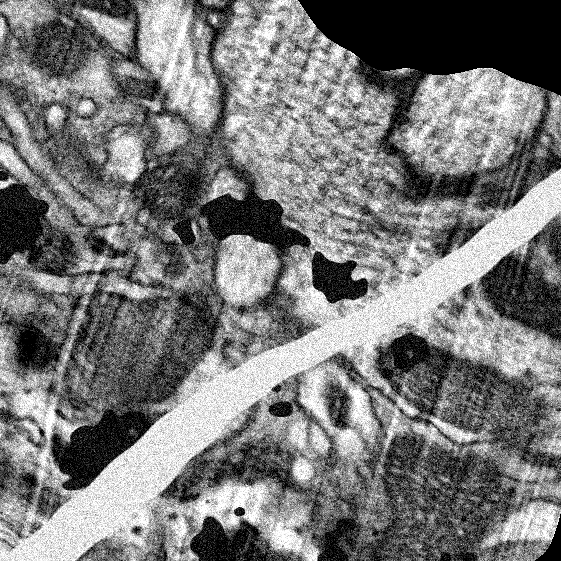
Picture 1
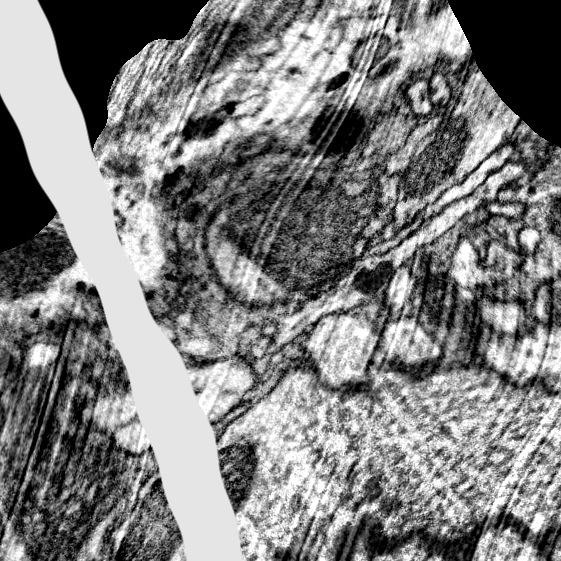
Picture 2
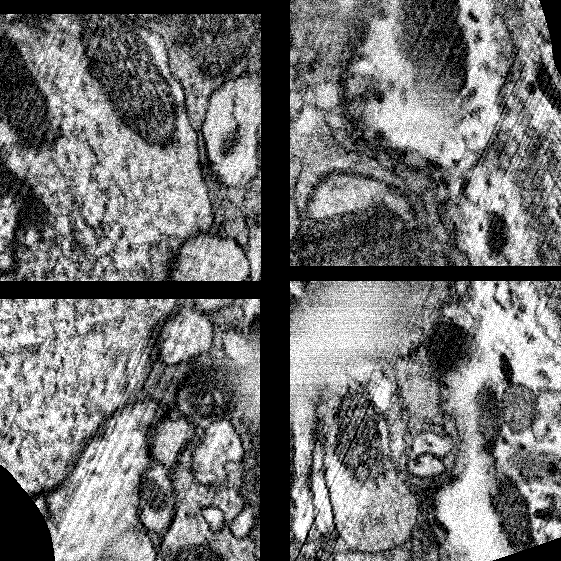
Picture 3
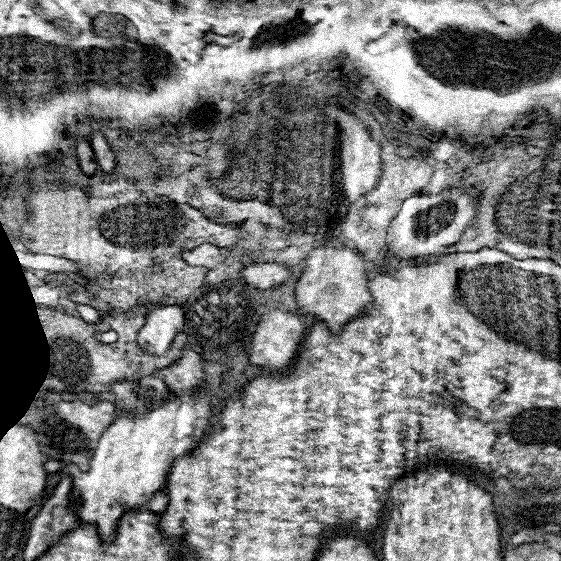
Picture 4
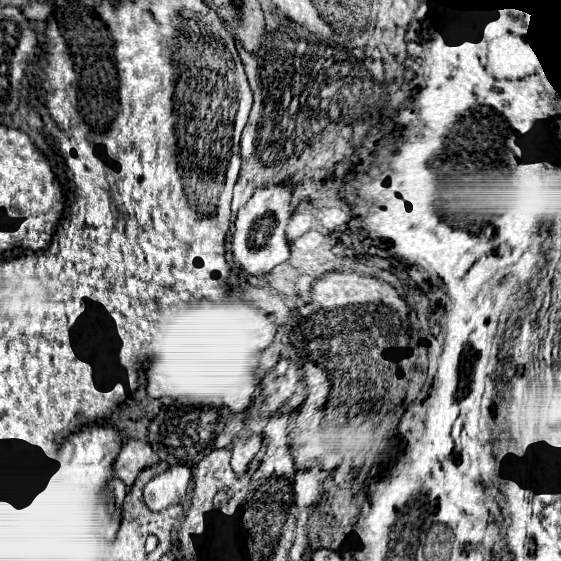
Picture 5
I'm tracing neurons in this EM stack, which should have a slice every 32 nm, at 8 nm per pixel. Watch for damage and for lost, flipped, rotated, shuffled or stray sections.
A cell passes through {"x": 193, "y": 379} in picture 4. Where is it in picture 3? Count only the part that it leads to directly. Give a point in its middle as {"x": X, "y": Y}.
{"x": 170, "y": 434}

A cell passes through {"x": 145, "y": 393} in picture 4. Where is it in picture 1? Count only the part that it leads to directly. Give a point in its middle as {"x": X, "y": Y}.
{"x": 139, "y": 88}

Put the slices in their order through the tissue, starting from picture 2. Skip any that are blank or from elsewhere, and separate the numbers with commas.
2, 3, 1, 5, 4

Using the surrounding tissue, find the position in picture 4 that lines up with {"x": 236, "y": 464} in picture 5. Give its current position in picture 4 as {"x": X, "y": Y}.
{"x": 188, "y": 260}

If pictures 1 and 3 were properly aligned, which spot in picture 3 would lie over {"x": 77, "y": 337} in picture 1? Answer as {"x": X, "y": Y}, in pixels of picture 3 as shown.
{"x": 402, "y": 323}

